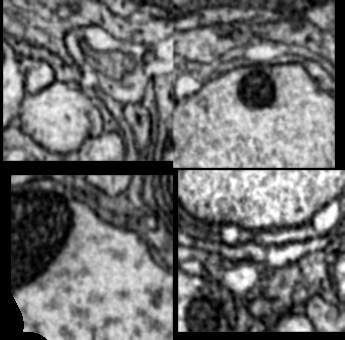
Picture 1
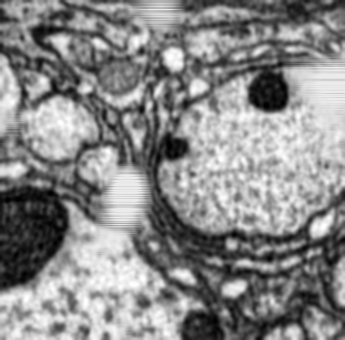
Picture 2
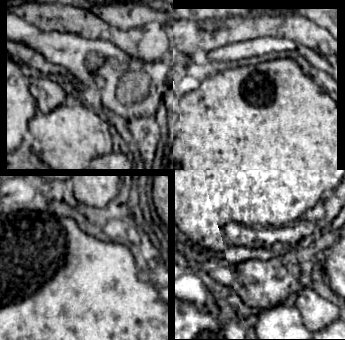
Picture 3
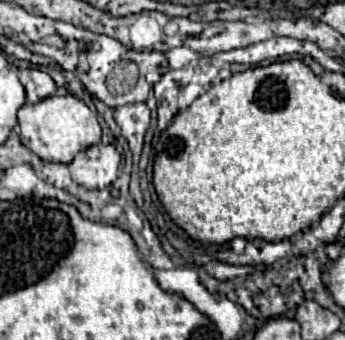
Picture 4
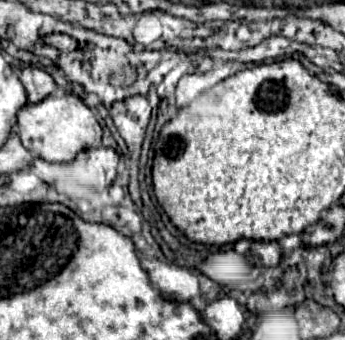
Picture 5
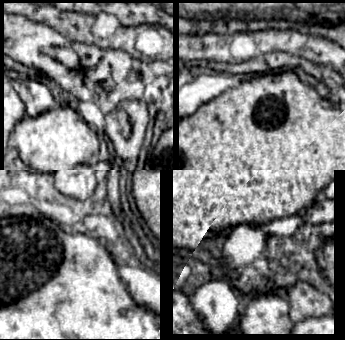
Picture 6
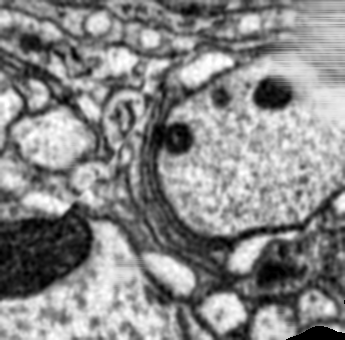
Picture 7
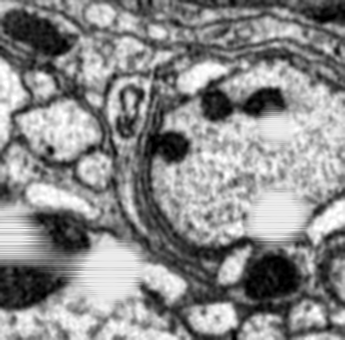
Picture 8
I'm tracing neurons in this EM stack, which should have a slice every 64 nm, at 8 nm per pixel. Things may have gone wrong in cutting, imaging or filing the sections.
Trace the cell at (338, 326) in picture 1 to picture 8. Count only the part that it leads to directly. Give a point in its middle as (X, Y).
(309, 313)

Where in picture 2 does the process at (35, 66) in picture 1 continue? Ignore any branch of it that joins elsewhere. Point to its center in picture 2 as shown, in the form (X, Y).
(38, 85)

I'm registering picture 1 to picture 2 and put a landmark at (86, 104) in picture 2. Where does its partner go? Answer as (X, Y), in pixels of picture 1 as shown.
(88, 94)

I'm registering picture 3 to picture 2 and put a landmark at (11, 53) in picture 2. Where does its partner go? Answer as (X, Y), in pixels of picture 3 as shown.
(22, 63)

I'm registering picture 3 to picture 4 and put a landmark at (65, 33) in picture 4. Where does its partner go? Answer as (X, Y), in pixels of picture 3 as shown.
(76, 43)

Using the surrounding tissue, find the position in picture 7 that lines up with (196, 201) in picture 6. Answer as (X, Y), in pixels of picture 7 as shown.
(218, 188)

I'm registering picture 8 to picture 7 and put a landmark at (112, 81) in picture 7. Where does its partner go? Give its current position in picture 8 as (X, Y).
(117, 72)

